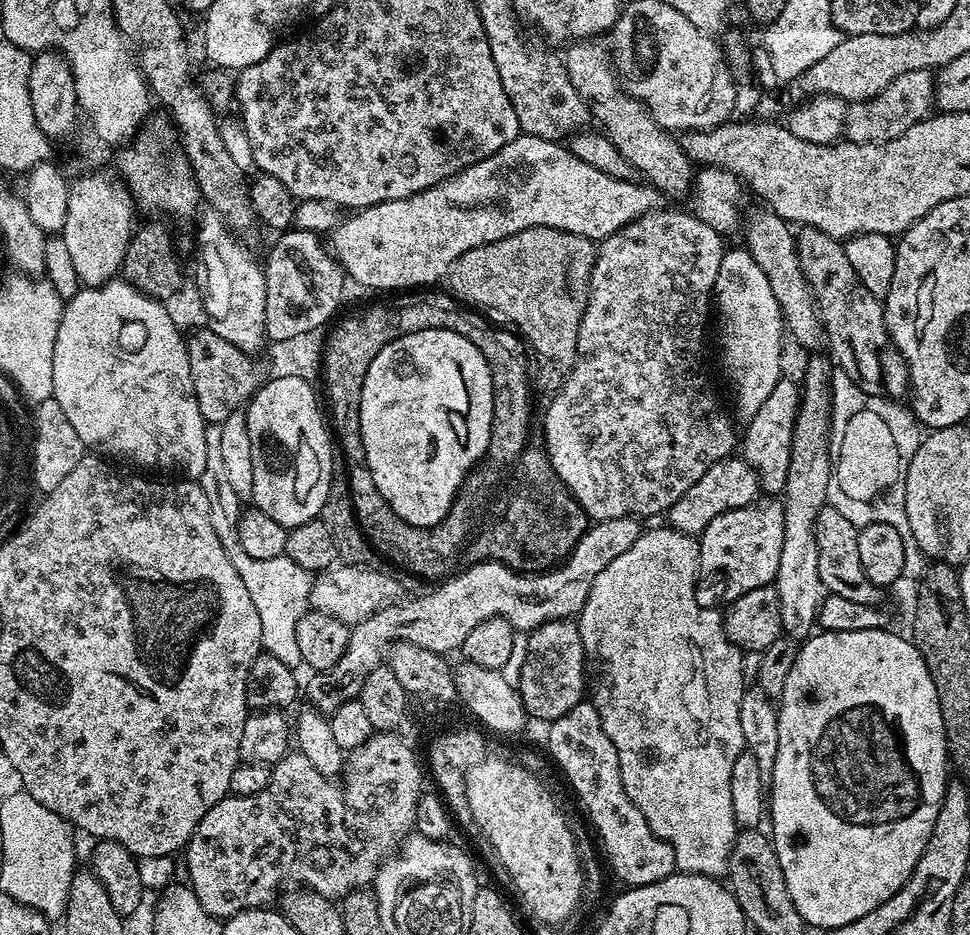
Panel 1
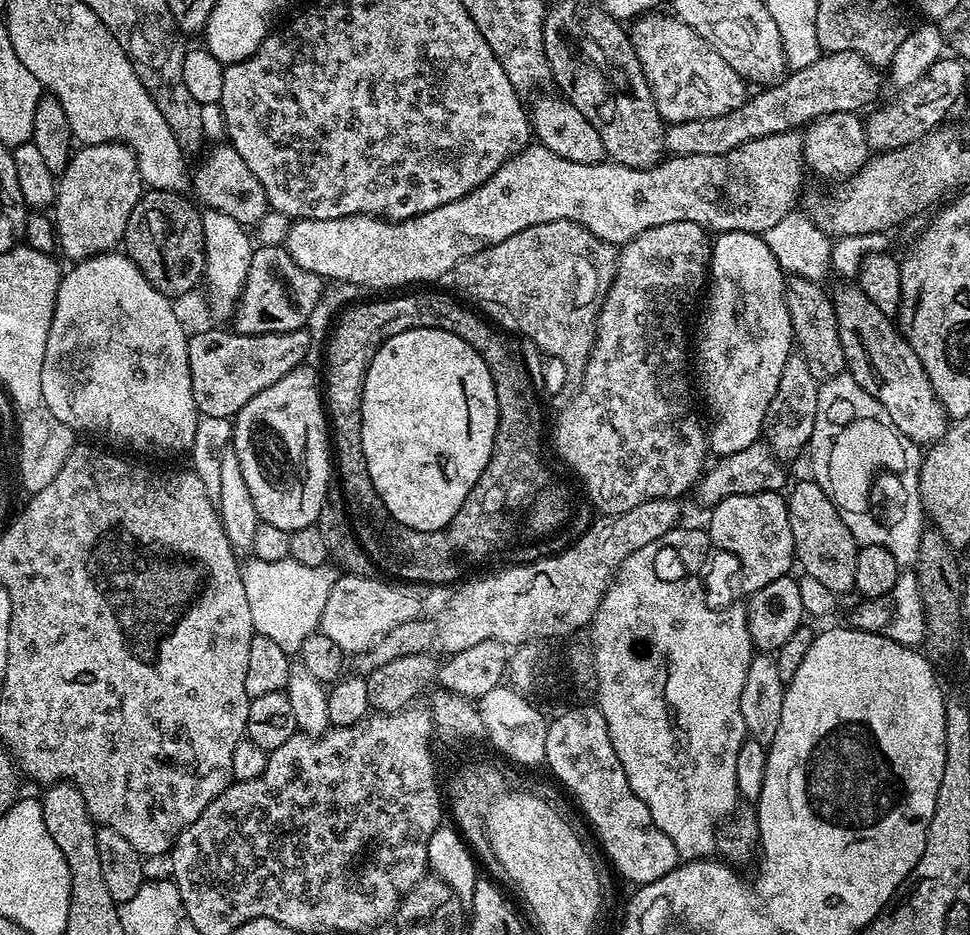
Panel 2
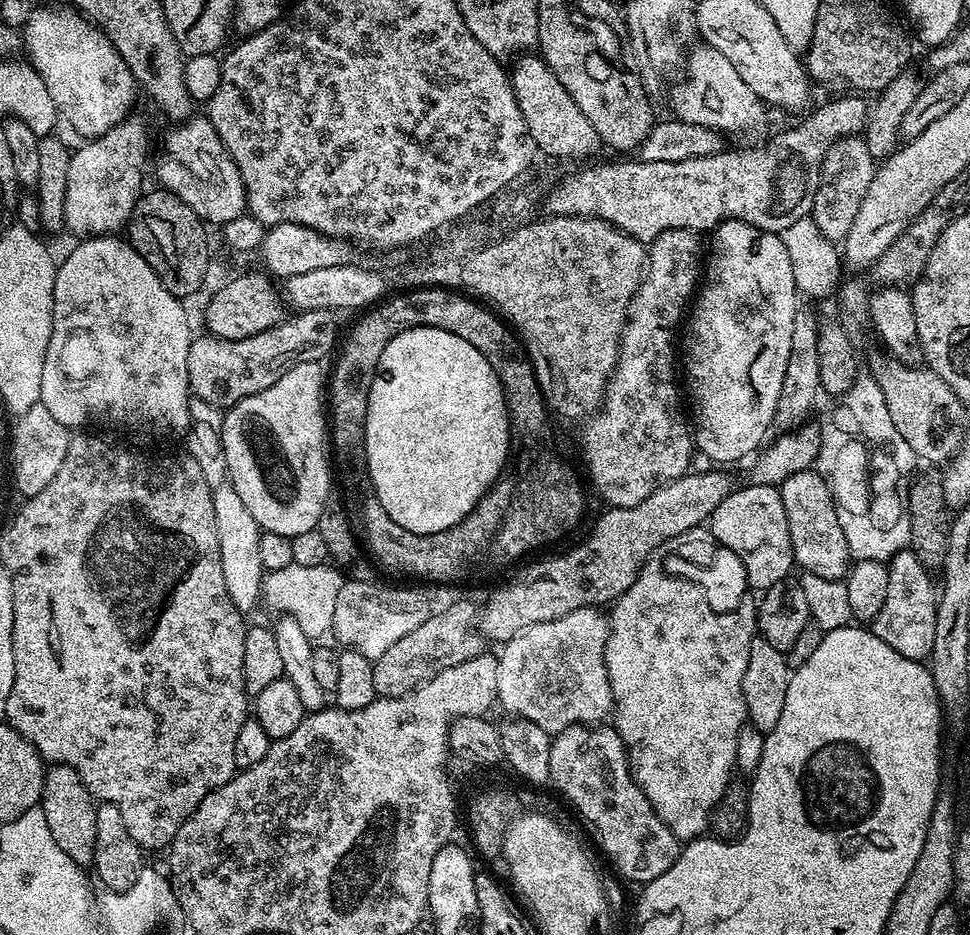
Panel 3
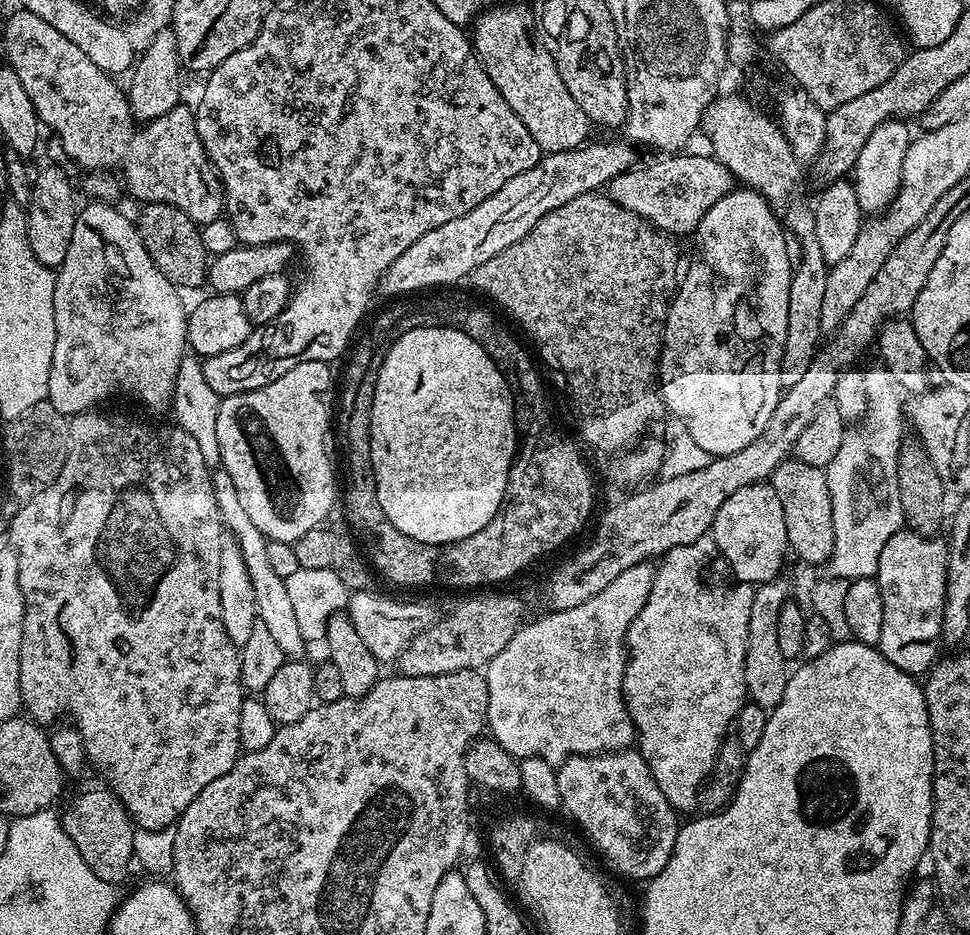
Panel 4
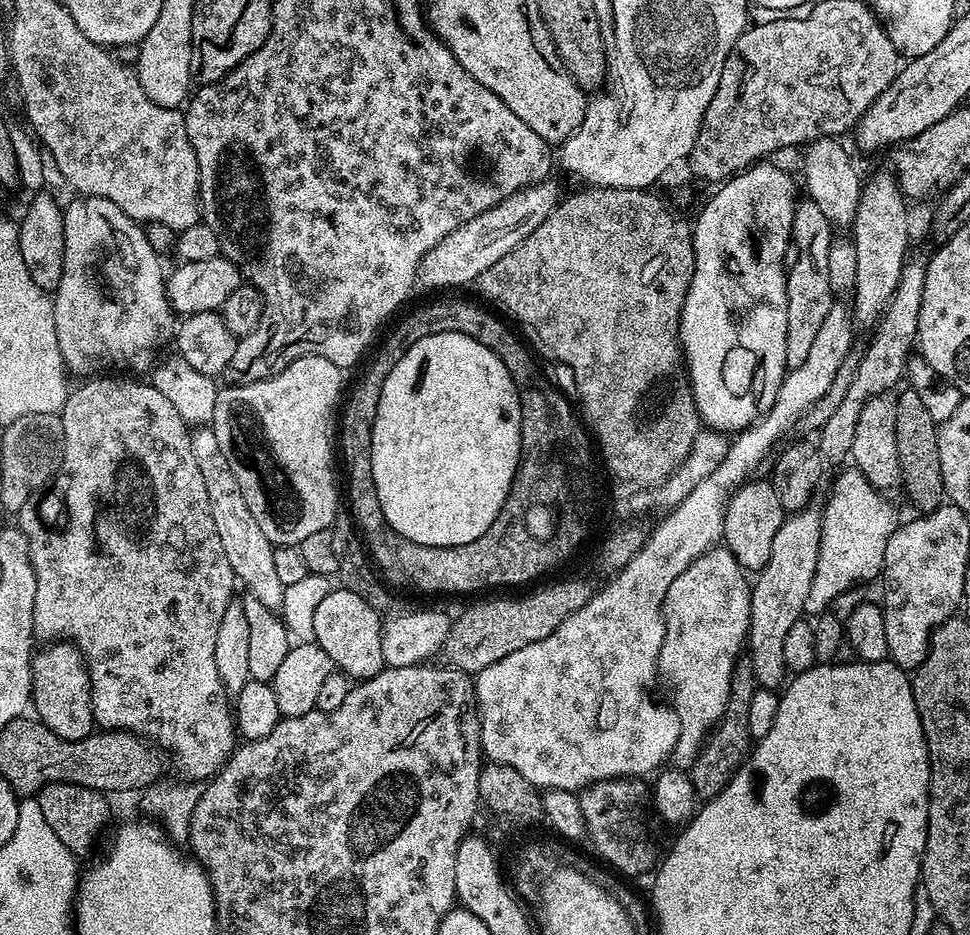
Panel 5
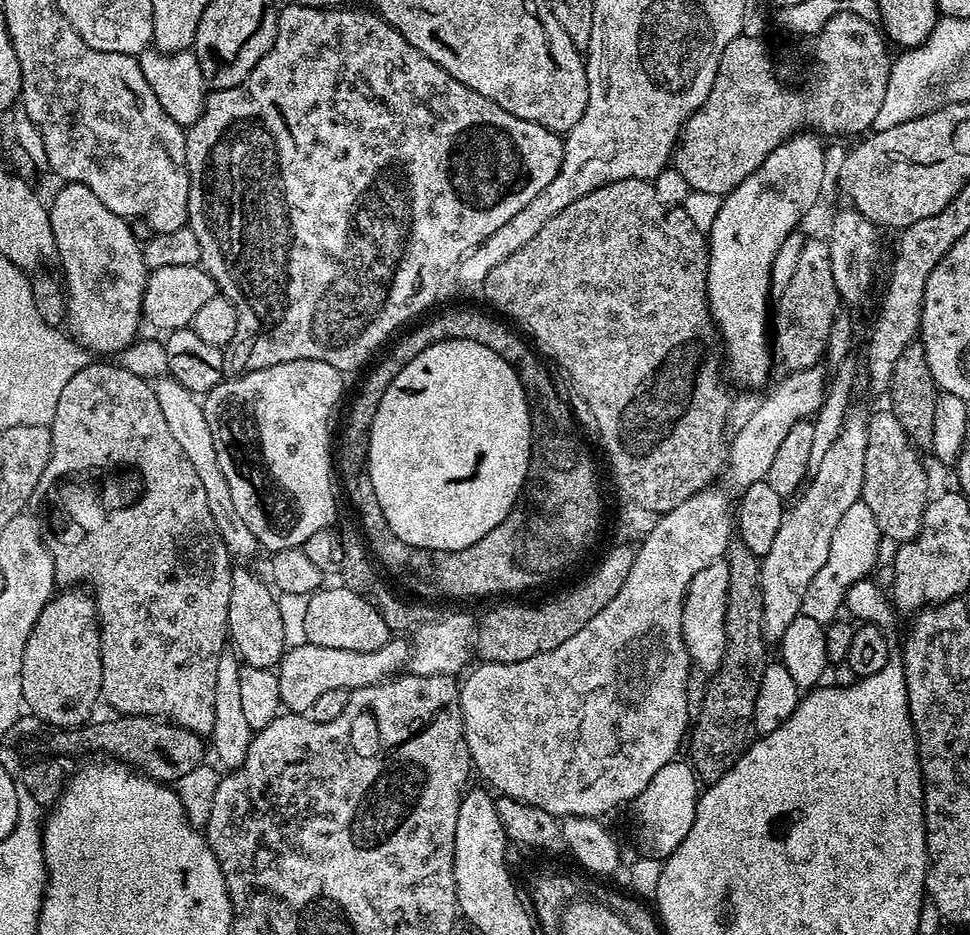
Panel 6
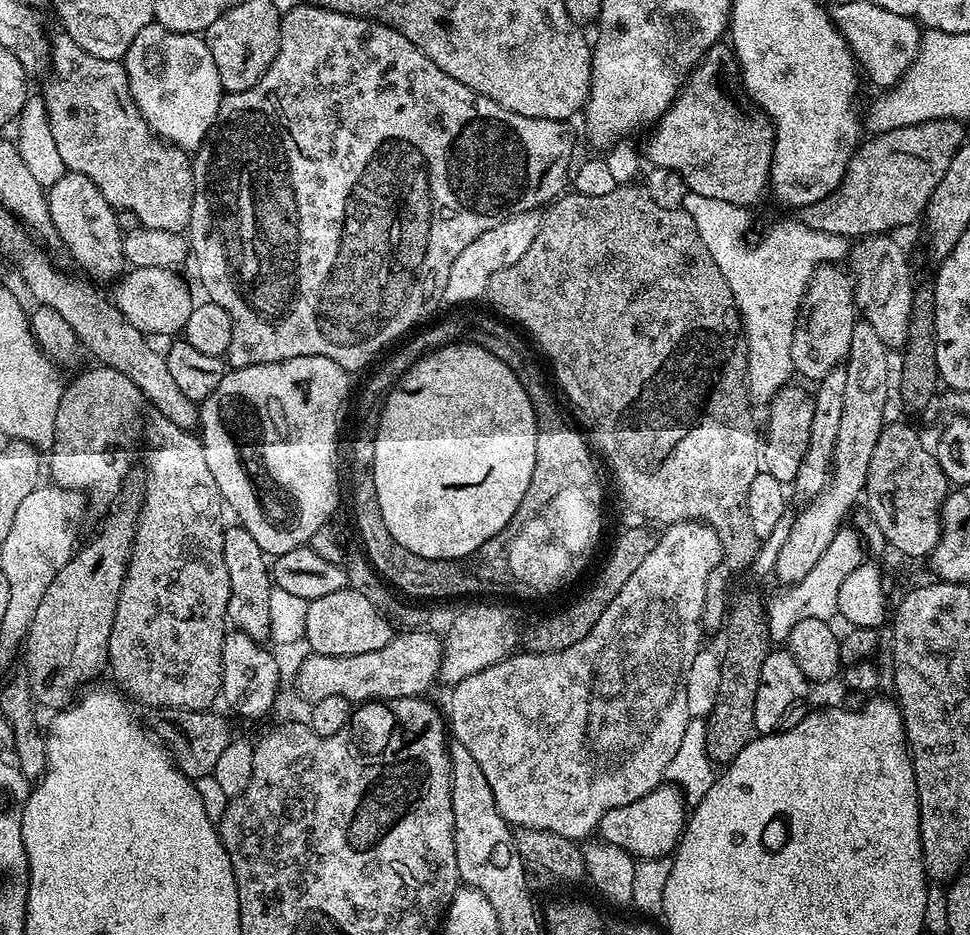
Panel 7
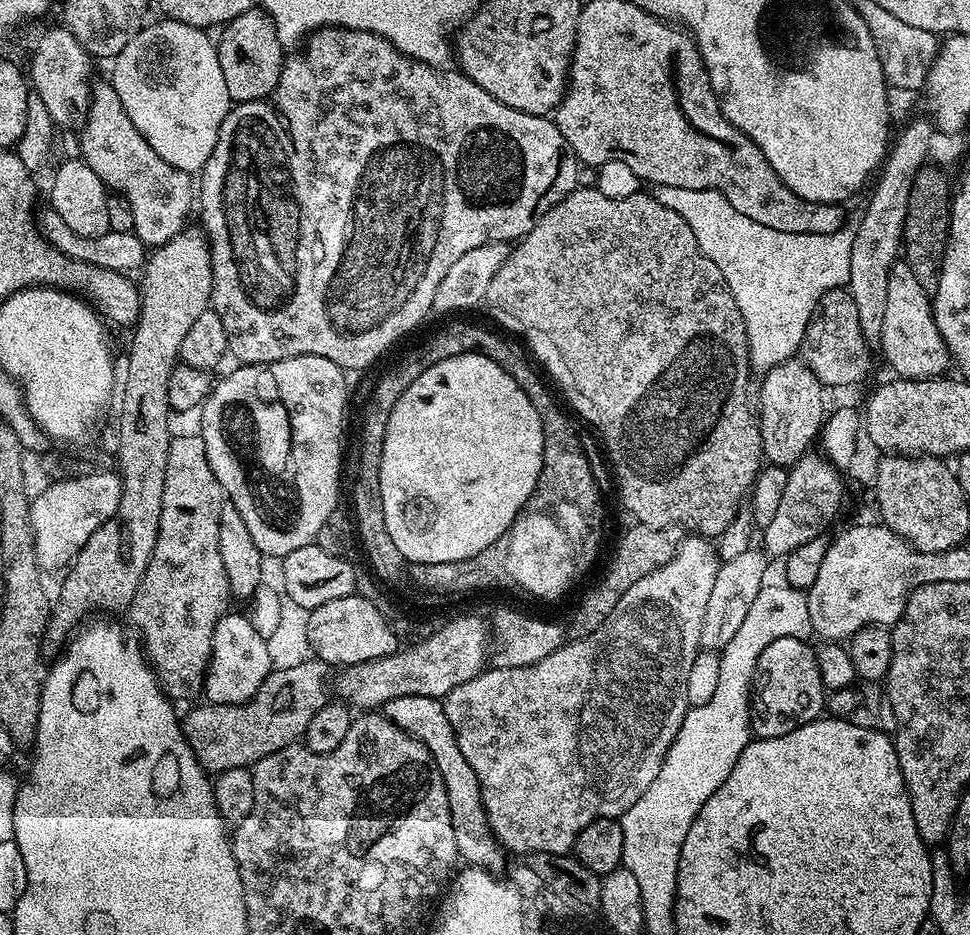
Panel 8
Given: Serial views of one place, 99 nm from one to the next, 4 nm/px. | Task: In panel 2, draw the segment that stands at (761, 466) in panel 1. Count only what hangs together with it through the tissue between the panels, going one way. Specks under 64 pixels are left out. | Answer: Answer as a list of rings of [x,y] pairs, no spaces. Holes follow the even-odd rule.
[[[798,350],[793,351],[786,366],[782,366],[782,378],[778,378],[778,390],[774,390],[774,398],[770,398],[762,429],[763,439],[781,462],[789,462],[788,460],[794,459],[799,452],[801,455],[807,449],[814,434],[819,389],[820,384],[814,374],[810,374],[810,366],[806,366],[806,358]]]

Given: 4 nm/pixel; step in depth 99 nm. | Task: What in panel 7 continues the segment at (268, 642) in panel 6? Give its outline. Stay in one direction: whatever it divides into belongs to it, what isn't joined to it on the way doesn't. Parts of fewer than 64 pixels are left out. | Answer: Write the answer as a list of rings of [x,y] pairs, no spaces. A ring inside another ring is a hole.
[[[243,526],[225,527],[222,554],[226,554],[226,574],[230,574],[228,623],[250,638],[264,642],[270,637],[270,594],[273,590],[269,557]]]

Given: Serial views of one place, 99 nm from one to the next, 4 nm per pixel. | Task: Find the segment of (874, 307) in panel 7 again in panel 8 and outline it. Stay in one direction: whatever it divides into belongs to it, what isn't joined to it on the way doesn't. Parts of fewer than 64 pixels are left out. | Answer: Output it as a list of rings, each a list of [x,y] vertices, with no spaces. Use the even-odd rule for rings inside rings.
[[[898,262],[890,270],[886,286],[886,318],[878,347],[884,351],[884,360],[893,368],[897,377],[906,380],[934,380],[945,375],[952,364],[952,355],[932,316],[930,294],[914,279],[910,266]]]

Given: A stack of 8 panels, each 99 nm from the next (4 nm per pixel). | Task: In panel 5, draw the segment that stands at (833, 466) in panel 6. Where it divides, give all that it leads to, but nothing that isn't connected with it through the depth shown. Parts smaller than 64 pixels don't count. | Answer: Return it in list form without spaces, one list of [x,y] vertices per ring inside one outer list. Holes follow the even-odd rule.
[[[809,506],[791,513],[782,522],[778,534],[774,534],[774,546],[770,549],[770,562],[755,573],[751,585],[752,605],[750,626],[746,641],[746,656],[756,675],[759,687],[779,689],[786,680],[786,669],[782,658],[782,645],[790,626],[805,615],[806,594],[810,594],[810,582],[814,582],[814,570],[820,545],[821,513]]]

